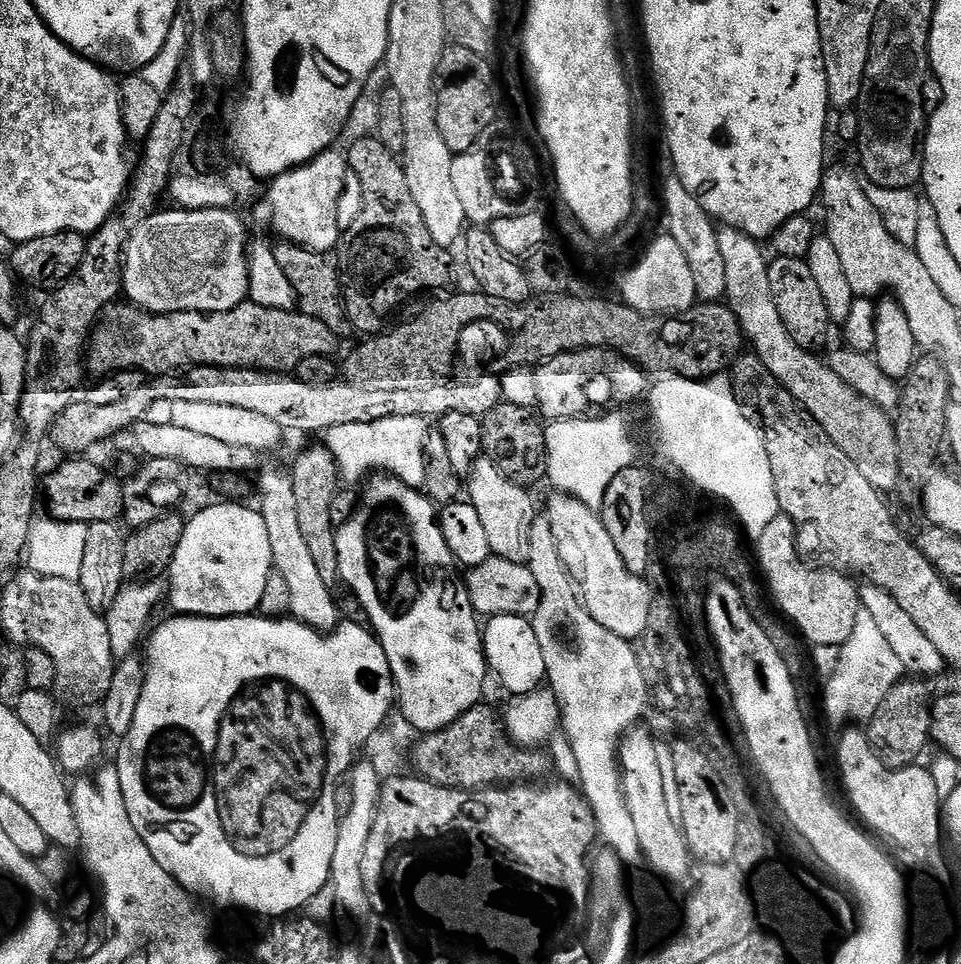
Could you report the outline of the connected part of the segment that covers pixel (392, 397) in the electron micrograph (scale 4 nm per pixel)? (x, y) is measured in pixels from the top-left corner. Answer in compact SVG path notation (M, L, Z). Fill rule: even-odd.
M195 364L179 372L166 372L163 376L145 379L144 385L135 394L113 402L111 406L94 406L87 402L73 402L54 425L56 444L64 454L88 454L95 444L111 441L119 432L127 432L144 419L146 410L154 406L154 402L199 402L206 406L234 406L238 410L251 410L254 414L262 414L262 418L270 418L285 433L288 432L329 432L334 426L350 426L351 424L369 424L382 418L422 418L429 422L439 422L446 414L474 414L483 417L494 410L504 400L504 387L494 375L480 376L473 384L456 384L445 382L423 388L422 390L394 390L384 387L382 390L370 390L366 386L354 386L343 378L337 378L331 384L306 385L296 379L295 375L283 372L263 372L257 368L219 368L218 366L202 366Z

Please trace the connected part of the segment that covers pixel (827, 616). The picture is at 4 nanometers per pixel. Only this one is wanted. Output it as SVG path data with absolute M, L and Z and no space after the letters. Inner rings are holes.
M783 514L776 516L754 541L760 568L768 579L768 588L777 606L796 623L797 630L809 640L809 645L840 647L853 633L861 607L857 585L852 585L847 575L805 563L796 551L797 539L796 523Z

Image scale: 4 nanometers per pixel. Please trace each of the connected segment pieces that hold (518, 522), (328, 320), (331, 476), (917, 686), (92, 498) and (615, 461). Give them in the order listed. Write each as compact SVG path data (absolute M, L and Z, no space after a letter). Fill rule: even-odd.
M481 458L472 466L471 474L466 477L466 496L478 510L492 556L501 556L515 564L527 564L530 558L530 526L538 515L532 495L529 489L510 482L510 478L506 478L506 474L502 474L502 470L487 458Z
M280 242L272 249L274 258L278 258L278 266L282 274L286 274L290 286L294 286L296 303L299 311L305 312L307 316L318 318L338 338L344 338L350 332L348 313L344 310L344 301L338 291L338 277L340 266L335 255L327 252L315 252L309 248L301 248L299 244L291 242Z
M323 447L308 448L290 467L292 485L294 486L294 498L298 498L298 526L302 529L302 538L306 546L310 549L310 554L314 557L314 563L318 565L318 570L322 578L330 586L337 583L340 567L338 566L338 546L336 545L336 527L330 522L330 502L336 497L338 485L341 483L340 473L336 471L336 463Z
M904 678L899 684L896 684L886 700L878 708L878 712L874 714L872 720L867 721L866 735L872 752L883 762L888 768L911 768L917 763L916 760L924 752L924 747L930 744L932 734L932 710L930 705L933 703L933 693L928 693L928 688L923 679L920 678Z
M68 458L57 472L52 472L43 481L42 488L48 491L48 504L52 507L51 519L75 524L94 522L117 523L124 515L124 484L116 481L108 472L103 472L92 458Z
M600 414L597 420L580 420L581 418L573 418L570 420L554 420L545 427L546 434L546 450L548 451L548 474L547 483L552 483L557 493L565 496L572 496L578 502L582 502L587 508L599 510L604 507L604 499L606 498L606 490L610 490L610 482L614 482L614 478L618 478L618 474L622 470L633 467L637 463L636 460L636 444L632 441L632 436L628 433L628 428L624 425L624 420L620 416L604 416L608 414Z

